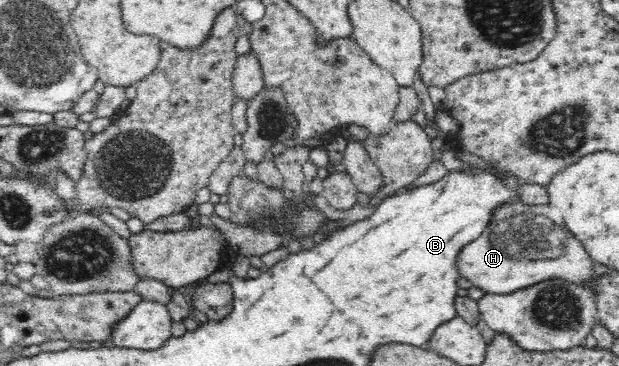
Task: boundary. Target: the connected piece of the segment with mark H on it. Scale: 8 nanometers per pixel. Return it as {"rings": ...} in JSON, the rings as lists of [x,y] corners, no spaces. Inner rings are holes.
{"rings":[[[523,185],[521,201],[511,201],[507,207],[501,207],[485,233],[472,242],[459,253],[457,268],[465,279],[487,294],[505,295],[553,278],[583,286],[595,296],[598,292],[601,276],[595,274],[597,263],[550,205],[546,186]]]}

